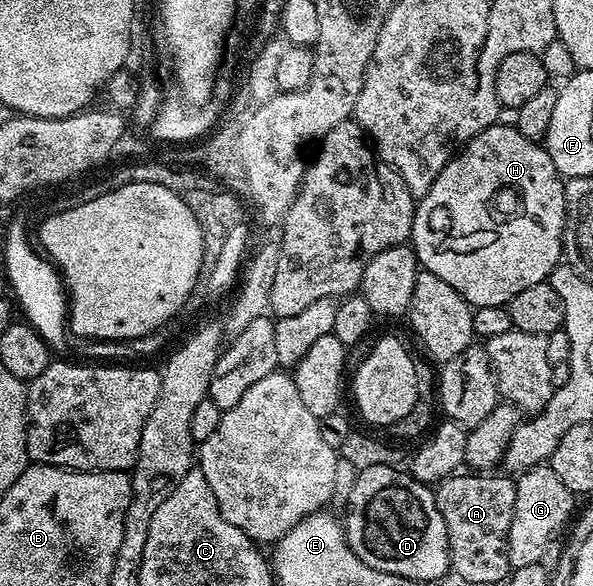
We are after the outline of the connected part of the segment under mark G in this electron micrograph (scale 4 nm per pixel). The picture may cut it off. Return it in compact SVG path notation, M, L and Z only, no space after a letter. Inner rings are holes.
M551 465L531 467L516 479L514 517L510 521L508 538L508 556L513 569L545 562L544 554L547 553L548 546L559 537L560 530L562 535L573 518L572 502L572 491L562 485L562 480L558 478L558 473L554 473Z

